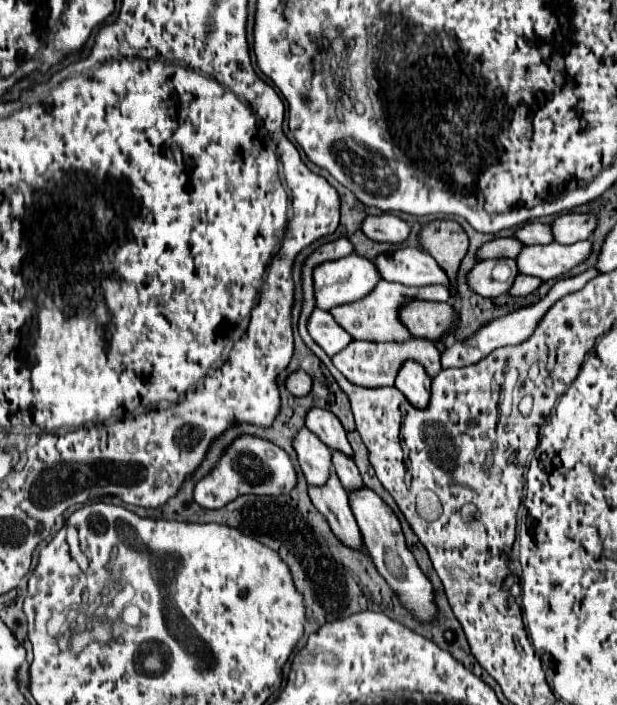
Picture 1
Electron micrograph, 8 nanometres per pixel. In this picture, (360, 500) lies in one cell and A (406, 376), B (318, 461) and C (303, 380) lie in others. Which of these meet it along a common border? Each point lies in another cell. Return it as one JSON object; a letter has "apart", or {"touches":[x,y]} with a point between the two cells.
{"A":"apart","B":"apart","C":"apart"}

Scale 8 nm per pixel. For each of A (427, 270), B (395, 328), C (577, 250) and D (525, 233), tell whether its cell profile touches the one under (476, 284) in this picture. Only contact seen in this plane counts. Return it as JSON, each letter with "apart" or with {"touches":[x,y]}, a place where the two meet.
{"A":"apart","B":"apart","C":{"touches":[516,266]},"D":"apart"}

